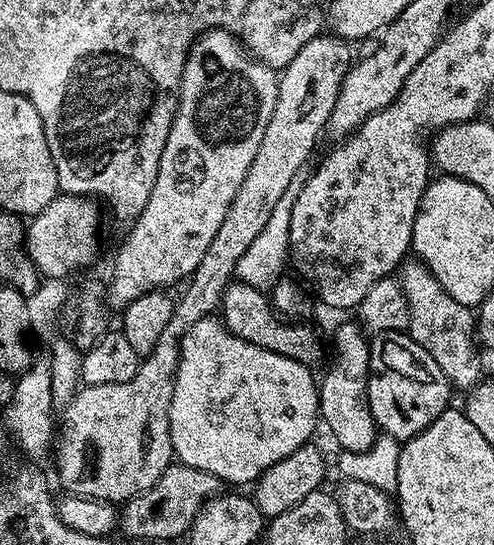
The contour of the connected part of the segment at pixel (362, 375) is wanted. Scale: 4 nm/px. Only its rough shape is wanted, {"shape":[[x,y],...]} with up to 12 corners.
{"shape":[[337,326],[318,382],[319,415],[340,450],[363,452],[377,426],[367,394],[371,342]]}

